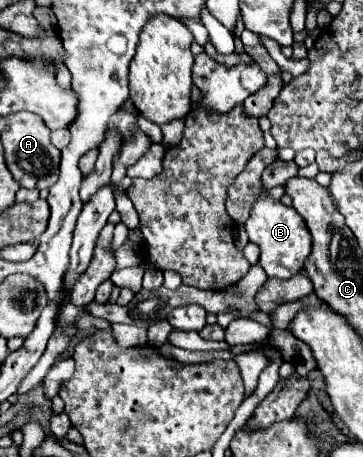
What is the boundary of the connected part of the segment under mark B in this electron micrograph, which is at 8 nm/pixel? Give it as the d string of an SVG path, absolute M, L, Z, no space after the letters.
M261 194L253 202L249 220L245 222L245 230L249 240L261 250L259 266L265 270L267 276L275 276L281 280L295 276L303 268L303 262L311 252L311 234L305 226L305 220L301 220L301 216L297 216L293 208L281 204L279 200L273 200L267 194Z

